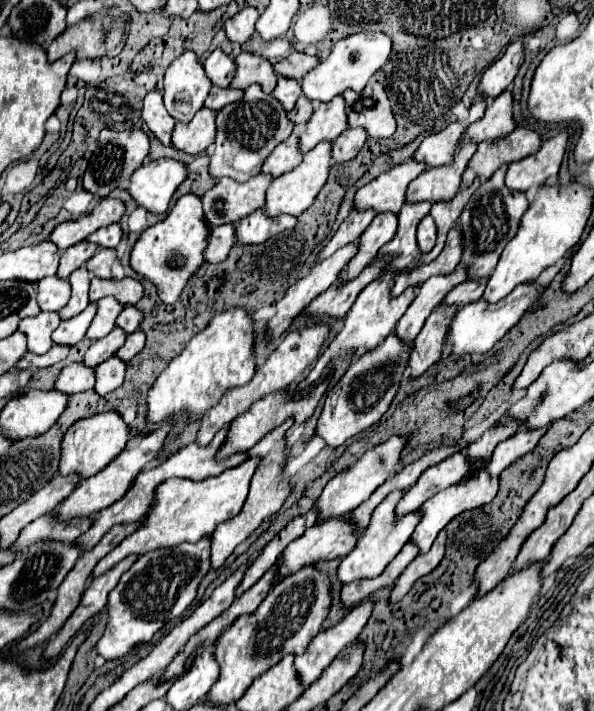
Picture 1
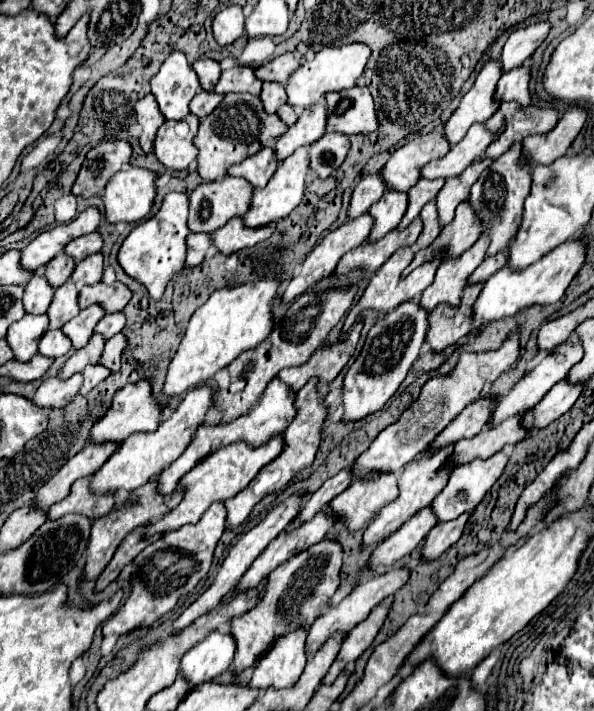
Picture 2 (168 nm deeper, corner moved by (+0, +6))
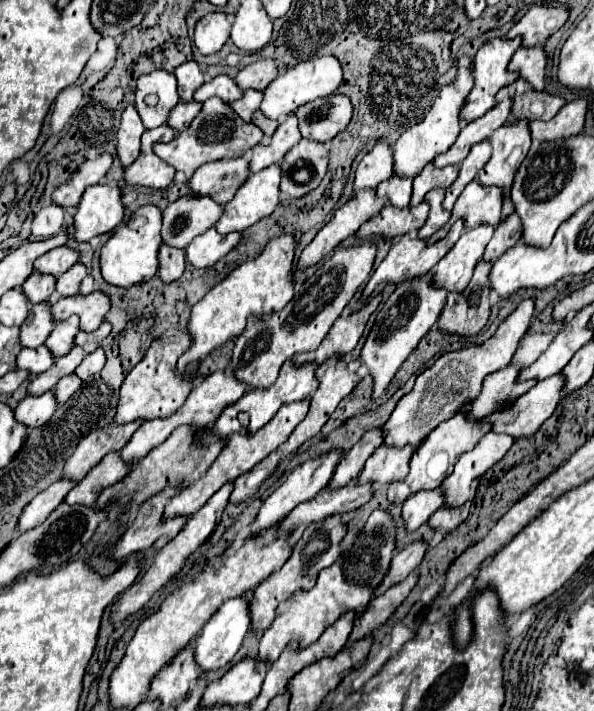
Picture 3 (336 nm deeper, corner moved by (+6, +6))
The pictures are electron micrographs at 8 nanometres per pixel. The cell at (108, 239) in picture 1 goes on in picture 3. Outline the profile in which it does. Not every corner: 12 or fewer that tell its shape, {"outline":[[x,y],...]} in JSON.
{"outline":[[68,246],[54,248],[34,262],[42,274],[64,274],[80,260]]}

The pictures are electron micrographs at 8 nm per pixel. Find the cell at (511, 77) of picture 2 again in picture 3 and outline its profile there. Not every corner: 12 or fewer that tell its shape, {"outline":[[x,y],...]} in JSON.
{"outline":[[542,46],[518,48],[508,70],[534,90],[544,90],[546,52]]}

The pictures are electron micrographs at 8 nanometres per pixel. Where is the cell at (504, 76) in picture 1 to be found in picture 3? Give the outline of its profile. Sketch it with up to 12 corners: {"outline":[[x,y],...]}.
{"outline":[[532,6],[508,38],[542,46],[568,18],[564,8]]}

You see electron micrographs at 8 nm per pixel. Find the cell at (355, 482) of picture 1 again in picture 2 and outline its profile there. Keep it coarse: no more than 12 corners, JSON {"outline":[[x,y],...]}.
{"outline":[[520,336],[460,354],[356,458],[354,478],[398,472],[518,360]]}

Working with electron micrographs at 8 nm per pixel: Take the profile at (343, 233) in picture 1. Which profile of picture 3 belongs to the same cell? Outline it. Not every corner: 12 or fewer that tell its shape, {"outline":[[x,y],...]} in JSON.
{"outline":[[378,142],[358,164],[354,194],[392,176],[392,146]]}

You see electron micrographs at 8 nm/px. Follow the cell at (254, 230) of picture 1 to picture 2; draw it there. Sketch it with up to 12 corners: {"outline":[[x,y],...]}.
{"outline":[[232,218],[212,232],[212,246],[228,256],[272,236],[274,222],[262,228],[244,228]]}

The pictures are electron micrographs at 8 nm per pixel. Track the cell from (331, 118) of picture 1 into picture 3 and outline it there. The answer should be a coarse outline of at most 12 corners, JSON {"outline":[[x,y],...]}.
{"outline":[[296,114],[252,150],[250,168],[260,172],[280,162],[302,140]]}

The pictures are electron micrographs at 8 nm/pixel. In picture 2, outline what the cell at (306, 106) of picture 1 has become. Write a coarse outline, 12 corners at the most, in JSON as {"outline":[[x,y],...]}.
{"outline":[[282,104],[276,114],[286,124],[296,122],[296,114],[292,106]]}

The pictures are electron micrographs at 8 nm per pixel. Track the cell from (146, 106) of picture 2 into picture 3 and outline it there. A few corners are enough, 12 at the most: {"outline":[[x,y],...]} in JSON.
{"outline":[[134,106],[122,114],[118,158],[128,168],[140,154],[144,124]]}

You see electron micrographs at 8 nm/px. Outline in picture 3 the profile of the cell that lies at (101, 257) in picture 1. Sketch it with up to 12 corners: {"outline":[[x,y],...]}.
{"outline":[[78,262],[56,280],[60,296],[80,292],[88,268]]}

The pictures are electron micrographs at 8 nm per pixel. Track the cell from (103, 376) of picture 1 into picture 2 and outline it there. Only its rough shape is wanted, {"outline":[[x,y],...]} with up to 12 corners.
{"outline":[[100,364],[82,370],[80,394],[88,394],[110,374]]}

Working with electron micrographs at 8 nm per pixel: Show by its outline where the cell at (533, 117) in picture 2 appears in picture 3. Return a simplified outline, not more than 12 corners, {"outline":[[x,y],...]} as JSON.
{"outline":[[526,80],[502,88],[510,120],[550,120],[564,98],[536,92]]}

